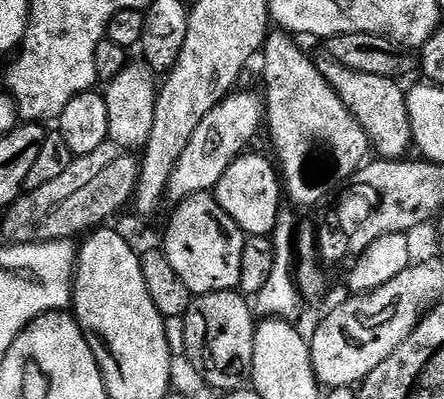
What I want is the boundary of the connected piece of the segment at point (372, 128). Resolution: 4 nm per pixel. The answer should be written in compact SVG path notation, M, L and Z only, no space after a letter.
M323 57L317 63L319 71L326 77L329 84L341 97L341 101L349 109L349 113L365 129L374 150L384 160L402 160L407 150L412 150L411 122L407 112L407 97L404 88L399 88L396 80L389 76L354 71L344 64L336 63Z

